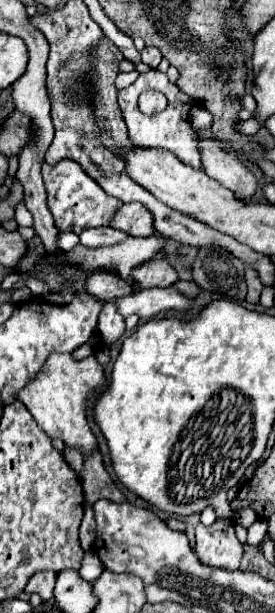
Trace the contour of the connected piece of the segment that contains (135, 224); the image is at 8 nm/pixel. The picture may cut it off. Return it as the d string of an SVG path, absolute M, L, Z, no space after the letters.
M138 201L136 203L124 203L116 211L112 227L122 229L122 231L130 233L132 237L150 237L154 233L152 213L148 213L148 209L144 209L144 205L140 205Z

